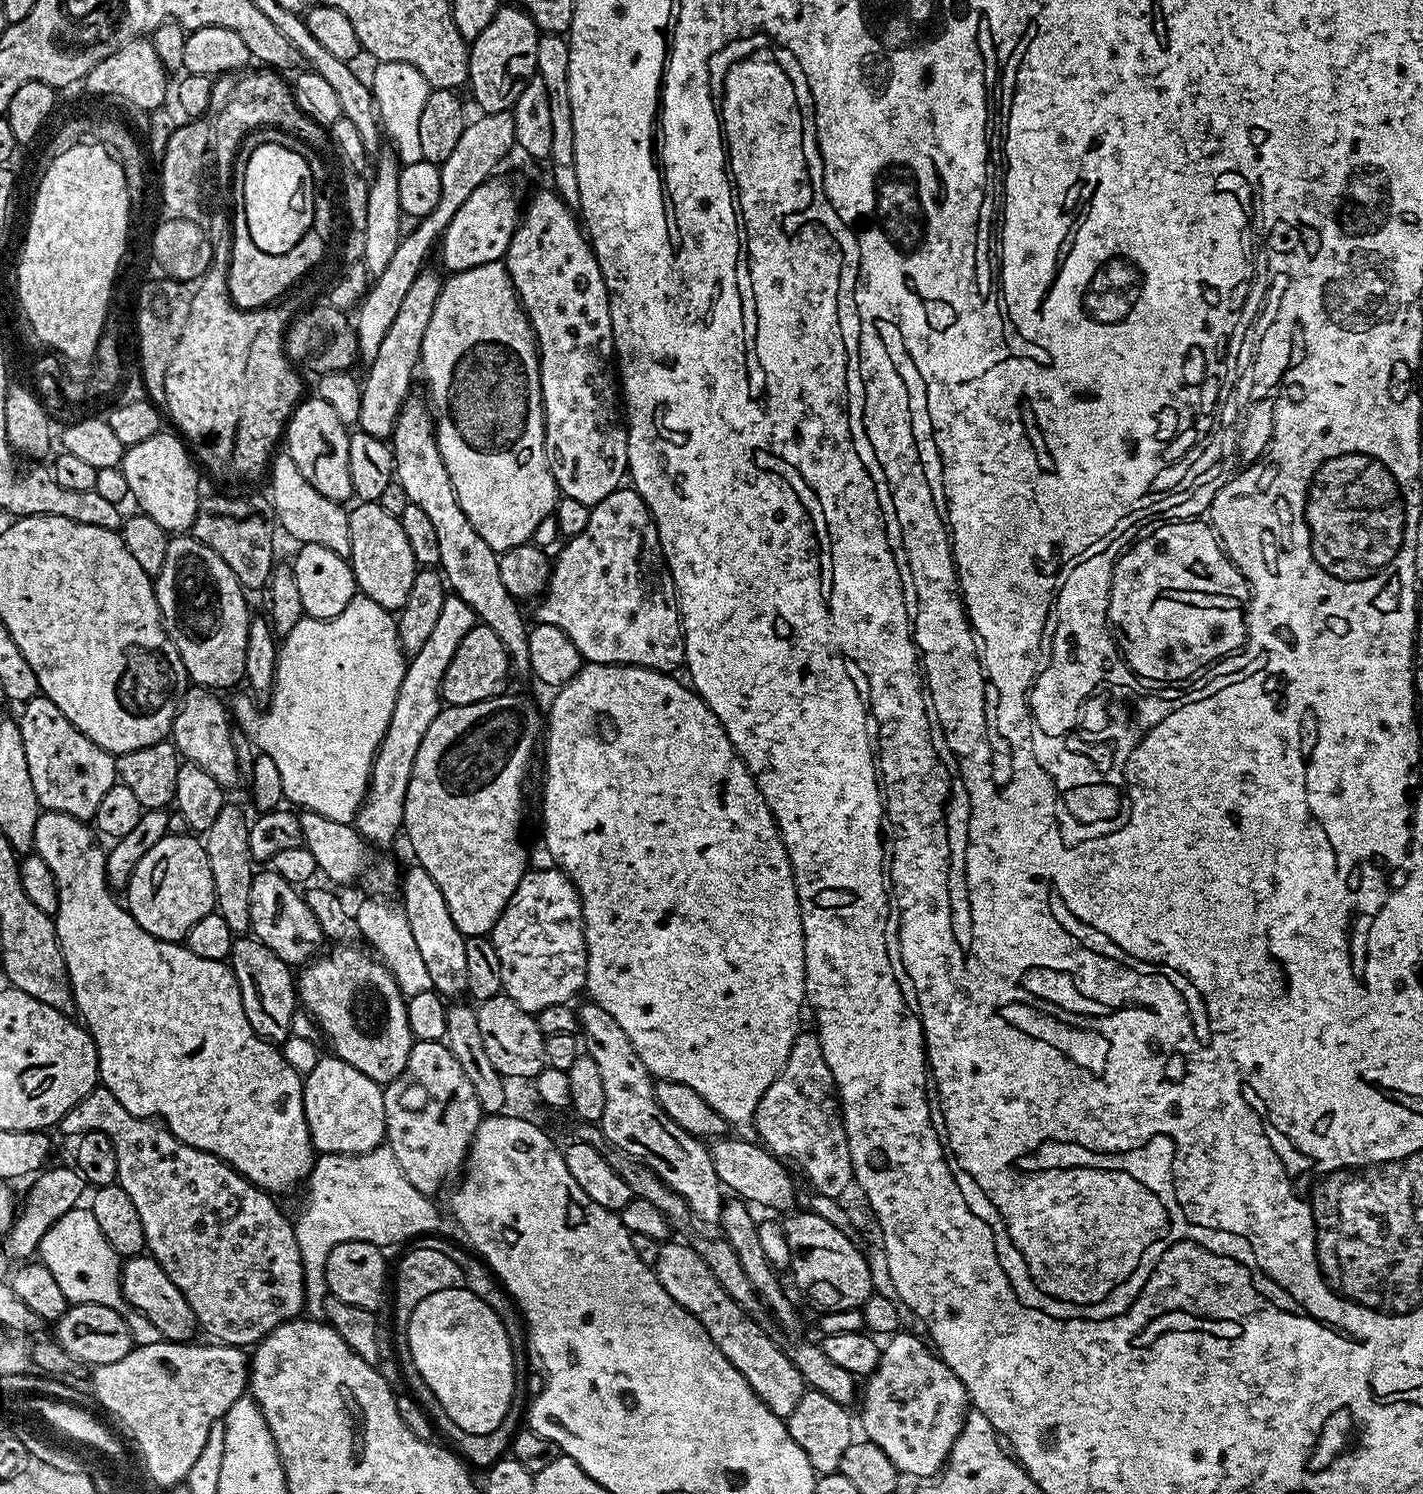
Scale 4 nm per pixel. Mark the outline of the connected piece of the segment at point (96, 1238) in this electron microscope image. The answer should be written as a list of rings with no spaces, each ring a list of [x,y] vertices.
[[[77,1206],[60,1218],[48,1230],[40,1242],[38,1249],[39,1263],[54,1274],[62,1294],[66,1294],[69,1305],[73,1304],[97,1304],[98,1306],[110,1306],[126,1322],[133,1341],[136,1344],[158,1344],[162,1337],[154,1322],[146,1318],[138,1309],[129,1304],[124,1297],[124,1291],[120,1285],[122,1275],[122,1260],[116,1255],[116,1251],[106,1242],[106,1234],[95,1220],[91,1207]]]

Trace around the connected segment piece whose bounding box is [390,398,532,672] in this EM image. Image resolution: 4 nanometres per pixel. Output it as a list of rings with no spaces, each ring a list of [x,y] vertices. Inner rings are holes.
[[[415,398],[405,400],[404,405],[400,407],[400,413],[390,437],[390,447],[395,460],[395,483],[400,484],[402,490],[406,490],[409,504],[419,506],[430,517],[430,522],[434,525],[434,535],[438,537],[438,554],[440,555],[438,568],[447,587],[455,595],[460,596],[462,602],[470,605],[472,613],[477,616],[477,619],[494,630],[498,638],[502,640],[509,655],[511,669],[513,671],[531,671],[528,622],[525,622],[519,606],[516,605],[519,603],[508,593],[506,586],[502,586],[502,574],[498,574],[499,555],[490,546],[486,546],[482,534],[478,534],[478,530],[474,530],[474,526],[470,526],[470,518],[466,518],[466,514],[458,502],[456,491],[450,482],[450,474],[446,470],[446,462],[442,462],[442,454],[438,450],[433,413],[430,411],[429,405],[423,399],[421,400],[415,400]]]

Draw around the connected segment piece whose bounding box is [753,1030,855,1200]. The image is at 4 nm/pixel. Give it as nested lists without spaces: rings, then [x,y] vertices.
[[[801,1031],[790,1050],[790,1058],[778,1078],[771,1083],[759,1102],[753,1124],[761,1143],[781,1160],[796,1162],[808,1178],[811,1186],[822,1196],[836,1200],[846,1185],[854,1181],[853,1163],[850,1159],[849,1138],[845,1132],[843,1113],[840,1110],[836,1083],[830,1068],[826,1066],[820,1037],[815,1031]]]

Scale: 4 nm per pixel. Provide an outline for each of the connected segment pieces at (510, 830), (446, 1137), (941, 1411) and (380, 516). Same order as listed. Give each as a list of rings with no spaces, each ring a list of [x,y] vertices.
[[[501,694],[474,702],[466,706],[454,706],[449,704],[441,707],[438,718],[430,722],[430,730],[426,730],[426,738],[422,738],[422,746],[418,746],[418,758],[414,758],[414,770],[410,778],[410,786],[406,790],[406,802],[404,803],[403,835],[408,835],[408,844],[416,855],[415,863],[438,882],[438,890],[442,890],[442,898],[446,898],[446,907],[450,910],[450,918],[454,918],[454,926],[465,938],[470,936],[488,936],[492,927],[498,922],[502,910],[510,902],[518,882],[529,871],[528,848],[524,845],[524,836],[520,833],[520,827],[524,824],[524,779],[528,776],[528,763],[532,760],[532,751],[536,748],[536,739],[542,736],[542,712],[535,708],[524,696],[508,696]]]
[[[416,1040],[406,1070],[383,1089],[386,1144],[394,1150],[410,1186],[429,1198],[448,1179],[459,1177],[468,1158],[468,1147],[482,1119],[478,1094],[462,1074],[462,1066],[439,1040]]]
[[[901,1330],[887,1337],[886,1343],[880,1349],[878,1366],[866,1377],[865,1384],[868,1385],[865,1388],[863,1385],[862,1388],[858,1428],[859,1431],[860,1428],[864,1431],[861,1432],[863,1439],[874,1442],[874,1446],[878,1446],[878,1450],[882,1450],[886,1458],[894,1462],[897,1472],[905,1477],[936,1478],[944,1470],[955,1439],[963,1428],[964,1418],[970,1409],[970,1401],[966,1386],[962,1386],[958,1374],[954,1374],[954,1370],[950,1370],[950,1366],[946,1366],[946,1362],[940,1359],[923,1339],[921,1340],[907,1330]]]
[[[357,503],[348,514],[350,526],[350,563],[356,579],[357,589],[368,596],[378,606],[389,610],[399,610],[406,606],[406,598],[410,598],[410,586],[414,586],[414,578],[418,565],[414,558],[414,550],[410,550],[410,541],[406,538],[406,530],[402,530],[399,516],[386,514],[377,503]]]

